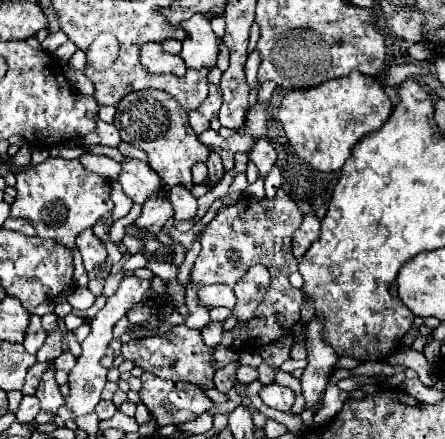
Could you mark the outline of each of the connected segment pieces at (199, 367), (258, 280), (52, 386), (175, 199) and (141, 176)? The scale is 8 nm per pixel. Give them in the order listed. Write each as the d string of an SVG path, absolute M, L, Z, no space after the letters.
M186 325L172 327L166 335L154 335L154 337L144 337L138 341L130 341L122 345L122 357L126 361L134 361L136 367L150 371L158 375L160 379L170 379L170 381L184 381L184 383L194 383L200 387L214 387L214 359L212 351L204 345L202 335L198 329L188 329Z
M252 265L242 279L234 287L236 305L232 307L232 315L240 319L240 323L250 321L254 317L256 307L260 305L264 293L270 287L270 273L264 265Z
M54 369L46 373L46 377L42 377L40 387L36 391L36 397L40 399L40 411L52 413L50 423L54 423L54 419L58 417L58 409L64 405L64 397L58 389L58 383L54 381Z
M176 185L170 189L170 201L174 205L173 218L176 221L196 217L196 209L198 209L196 197L192 197L192 193L184 185Z
M124 157L120 163L122 171L118 177L118 183L122 185L124 193L134 201L134 203L144 203L148 195L152 195L160 185L162 179L156 175L156 171L138 159Z

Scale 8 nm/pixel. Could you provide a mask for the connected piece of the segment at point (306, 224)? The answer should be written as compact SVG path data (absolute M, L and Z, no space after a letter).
M306 215L300 229L292 237L292 253L294 253L294 257L300 259L316 239L320 239L320 221L318 221L316 215Z

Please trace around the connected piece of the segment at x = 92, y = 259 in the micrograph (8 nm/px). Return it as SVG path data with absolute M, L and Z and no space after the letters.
M92 229L82 231L82 233L76 237L76 247L78 247L78 251L82 253L86 271L90 271L90 269L94 269L98 263L106 261L106 249L104 249L104 245L96 239L96 235L92 233Z

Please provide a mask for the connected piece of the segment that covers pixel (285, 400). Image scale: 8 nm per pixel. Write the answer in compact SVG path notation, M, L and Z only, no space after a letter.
M270 383L266 385L262 391L260 391L260 397L262 401L272 407L272 409L278 409L278 411L290 411L292 403L294 403L294 391L290 387L282 387L282 385L276 385L276 383Z

